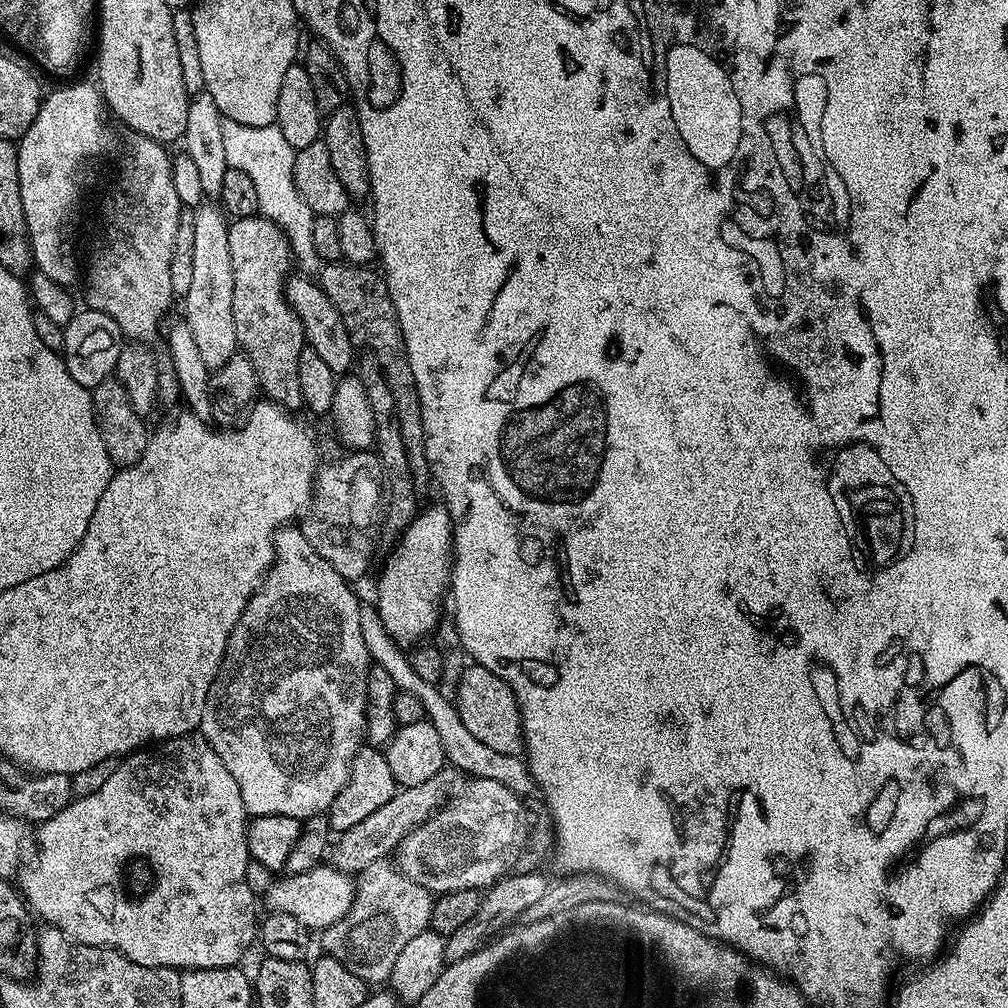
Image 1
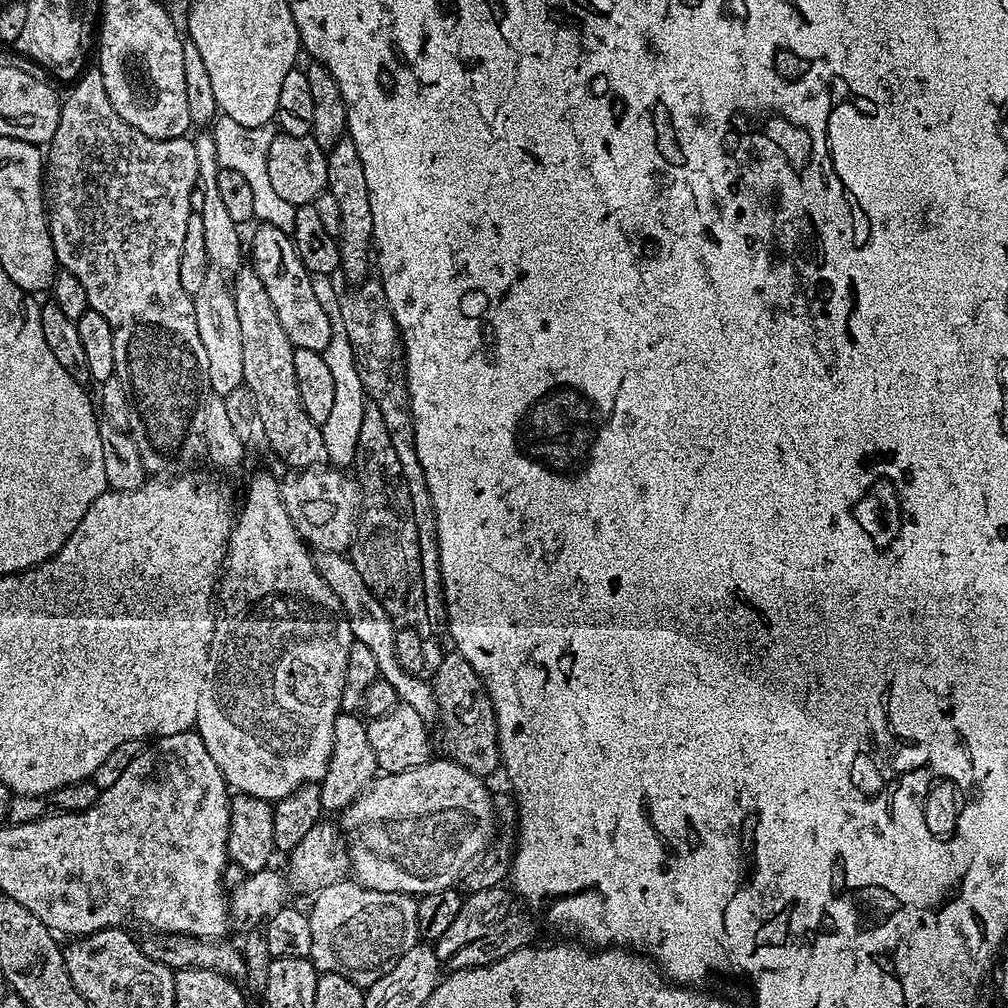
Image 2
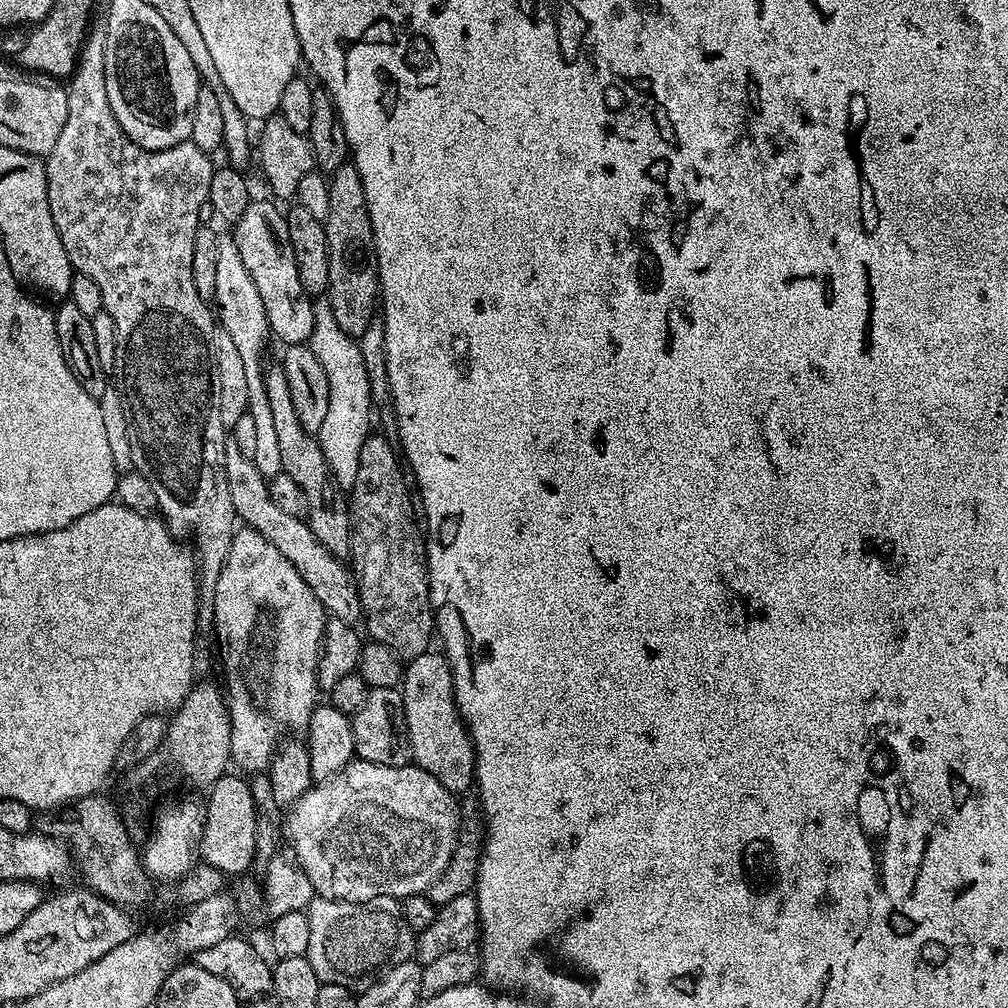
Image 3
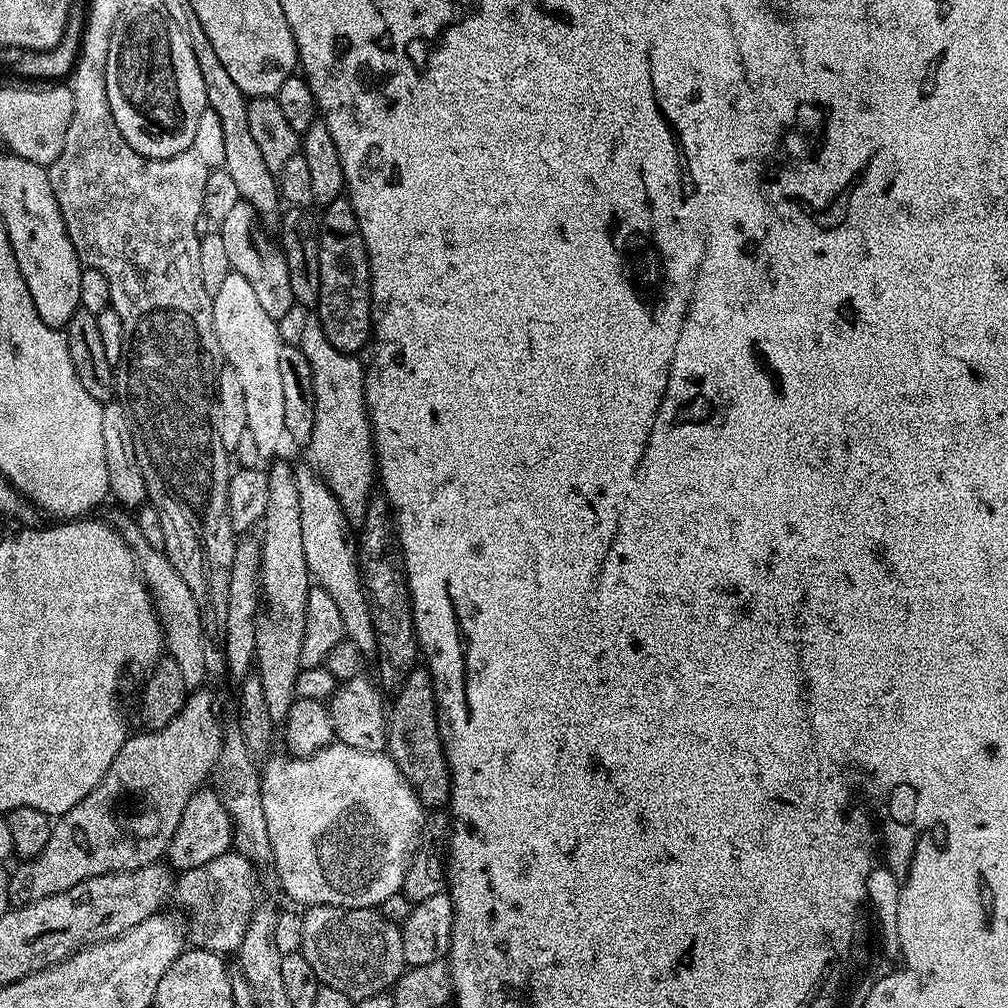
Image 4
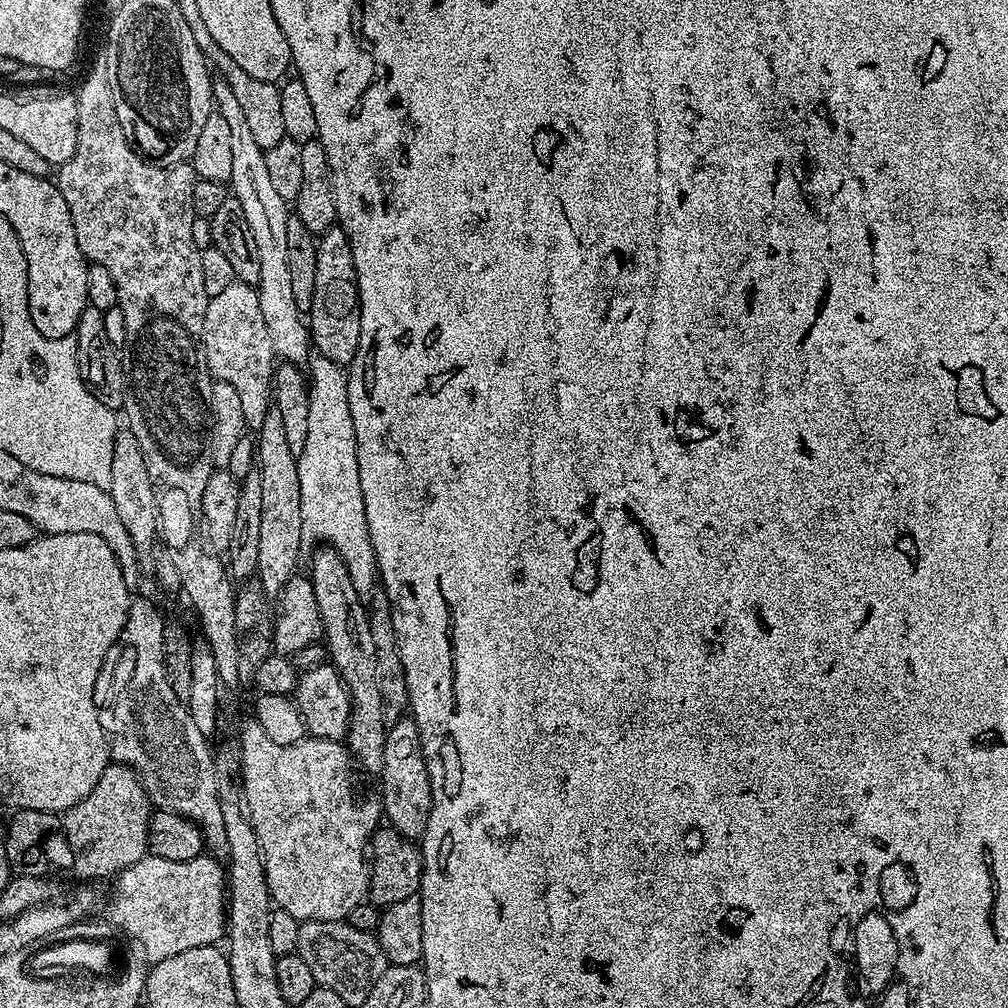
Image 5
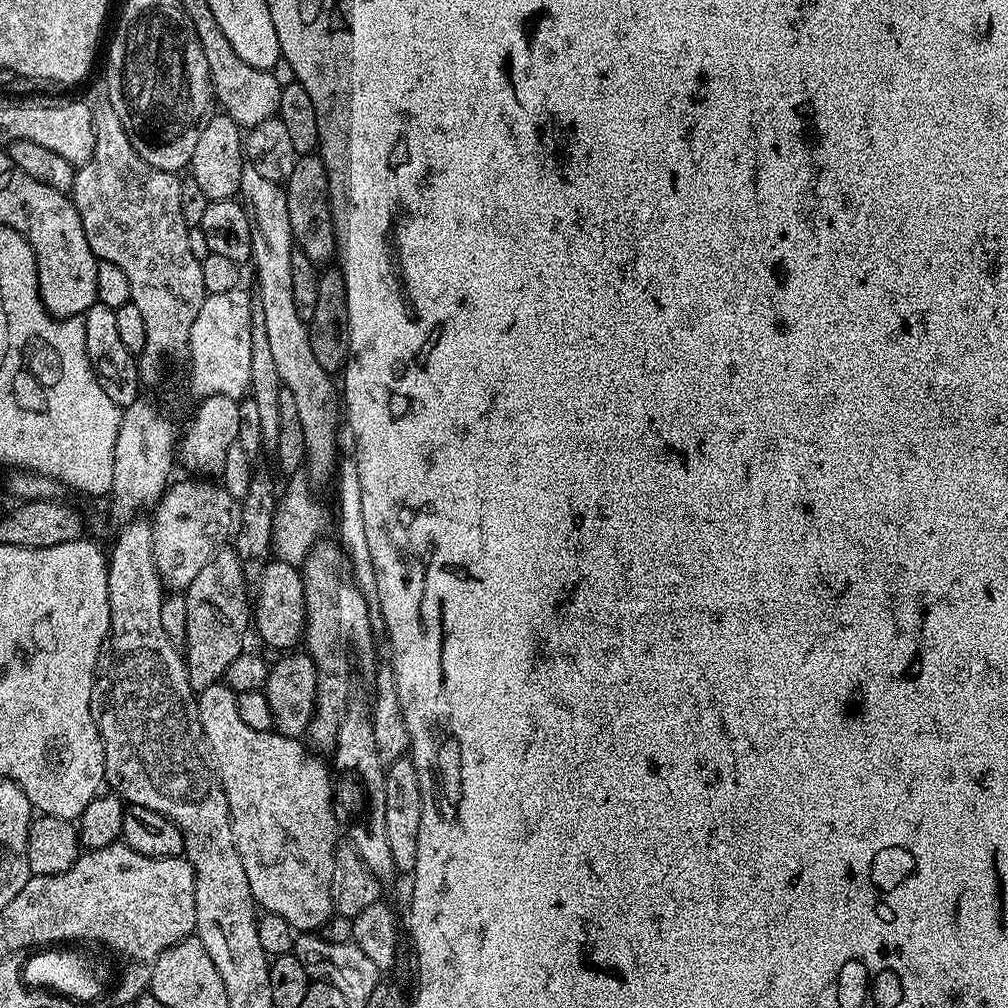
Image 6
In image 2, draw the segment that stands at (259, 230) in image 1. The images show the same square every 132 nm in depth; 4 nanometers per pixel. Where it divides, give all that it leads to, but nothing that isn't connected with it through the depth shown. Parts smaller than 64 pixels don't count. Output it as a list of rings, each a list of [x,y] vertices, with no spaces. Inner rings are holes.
[[[241,266],[234,274],[231,285],[234,298],[234,310],[238,310],[238,323],[242,333],[242,374],[243,387],[254,394],[254,402],[258,406],[258,418],[263,439],[268,439],[272,452],[288,464],[289,469],[318,468],[328,464],[326,441],[322,439],[320,425],[313,422],[310,414],[306,414],[306,406],[302,406],[302,394],[298,394],[298,378],[294,378],[294,354],[290,338],[286,338],[286,330],[282,330],[282,322],[278,322],[278,314],[274,314],[274,306],[266,294],[266,286],[262,286],[262,278],[250,266]]]

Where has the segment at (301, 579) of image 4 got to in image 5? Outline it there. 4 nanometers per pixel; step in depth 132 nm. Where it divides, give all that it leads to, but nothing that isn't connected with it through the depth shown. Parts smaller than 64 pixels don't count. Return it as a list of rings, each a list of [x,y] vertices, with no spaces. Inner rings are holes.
[[[275,406],[269,408],[265,421],[255,433],[254,447],[254,466],[262,474],[262,523],[256,576],[264,587],[264,595],[276,598],[286,582],[297,575],[296,563],[300,560],[300,547],[305,547],[306,541],[302,534],[302,486],[298,482],[297,457],[290,454],[282,414],[278,414]]]

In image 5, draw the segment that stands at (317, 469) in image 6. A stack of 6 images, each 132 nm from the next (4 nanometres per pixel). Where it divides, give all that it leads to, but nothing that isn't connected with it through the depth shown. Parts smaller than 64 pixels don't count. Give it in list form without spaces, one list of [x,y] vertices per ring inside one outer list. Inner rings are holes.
[[[213,79],[212,98],[215,111],[220,112],[222,119],[230,125],[232,156],[234,157],[230,192],[246,213],[246,222],[250,222],[250,230],[258,249],[258,291],[262,318],[266,318],[266,330],[270,330],[272,345],[281,361],[301,366],[307,365],[308,357],[313,351],[312,338],[305,317],[298,310],[298,302],[294,302],[286,251],[286,222],[290,215],[289,201],[281,198],[276,192],[270,174],[266,171],[265,149],[260,148],[258,142],[254,142],[236,95],[230,91],[230,86],[224,80]]]

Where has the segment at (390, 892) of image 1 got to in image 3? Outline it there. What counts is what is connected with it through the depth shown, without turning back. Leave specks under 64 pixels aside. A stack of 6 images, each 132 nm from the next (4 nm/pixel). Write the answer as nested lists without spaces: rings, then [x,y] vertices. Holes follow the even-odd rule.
[[[316,896],[306,911],[310,922],[310,946],[306,955],[321,984],[346,986],[359,994],[395,964],[413,959],[414,933],[404,921],[400,900],[395,896],[379,896],[366,902]]]

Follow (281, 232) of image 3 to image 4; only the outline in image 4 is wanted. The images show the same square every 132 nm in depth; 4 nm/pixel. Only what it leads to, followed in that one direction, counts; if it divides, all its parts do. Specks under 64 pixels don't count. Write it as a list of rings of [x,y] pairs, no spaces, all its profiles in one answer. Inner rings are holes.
[[[240,200],[238,206],[234,206],[226,218],[222,218],[218,231],[226,249],[226,255],[230,257],[232,271],[242,274],[242,278],[250,282],[254,295],[258,298],[259,304],[266,309],[266,314],[270,314],[270,318],[284,322],[288,311],[294,308],[290,290],[290,270],[286,270],[283,266],[268,268],[259,246],[256,245],[256,224],[258,225],[258,217],[255,210],[246,201]]]

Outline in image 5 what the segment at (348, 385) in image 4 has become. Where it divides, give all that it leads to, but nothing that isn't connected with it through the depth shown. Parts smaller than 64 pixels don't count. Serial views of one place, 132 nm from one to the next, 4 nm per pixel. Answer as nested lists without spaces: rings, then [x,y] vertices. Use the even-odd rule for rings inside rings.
[[[312,354],[308,357],[306,376],[310,398],[310,431],[306,433],[306,446],[302,446],[302,454],[296,458],[298,482],[302,486],[302,534],[305,541],[320,540],[316,542],[333,548],[342,557],[350,572],[350,582],[354,582],[354,590],[358,590],[361,600],[368,602],[372,599],[372,593],[377,591],[378,573],[374,546],[370,542],[370,530],[366,522],[366,506],[362,502],[362,482],[358,478],[358,450],[354,418],[350,418],[348,374],[345,365]]]

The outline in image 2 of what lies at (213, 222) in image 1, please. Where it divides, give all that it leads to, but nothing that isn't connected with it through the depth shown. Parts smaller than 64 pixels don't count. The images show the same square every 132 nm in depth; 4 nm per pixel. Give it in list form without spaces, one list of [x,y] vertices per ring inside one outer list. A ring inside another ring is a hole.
[[[210,270],[198,294],[194,298],[194,318],[198,321],[198,338],[206,346],[208,387],[211,395],[225,396],[230,390],[238,390],[244,383],[242,374],[242,333],[238,323],[238,310],[234,310],[234,298],[227,280],[221,273]]]

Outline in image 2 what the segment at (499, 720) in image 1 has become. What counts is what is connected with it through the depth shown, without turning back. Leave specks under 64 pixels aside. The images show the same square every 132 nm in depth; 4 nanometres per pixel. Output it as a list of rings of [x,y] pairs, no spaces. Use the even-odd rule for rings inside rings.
[[[449,652],[449,656],[441,658],[436,673],[430,676],[437,702],[438,725],[444,731],[444,748],[448,751],[445,753],[447,759],[470,770],[470,774],[488,778],[495,768],[497,771],[501,767],[494,706],[474,666],[470,666],[470,662],[466,662],[466,658],[462,658],[459,652]]]

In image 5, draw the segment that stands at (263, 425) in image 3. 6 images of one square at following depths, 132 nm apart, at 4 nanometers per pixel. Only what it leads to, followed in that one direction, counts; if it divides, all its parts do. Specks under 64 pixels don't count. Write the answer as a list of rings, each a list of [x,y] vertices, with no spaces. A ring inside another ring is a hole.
[[[237,282],[209,299],[204,319],[204,349],[213,377],[238,390],[245,425],[259,430],[269,408],[273,407],[272,374],[278,357],[270,330],[266,330],[266,318],[262,318],[260,293],[253,285]]]

